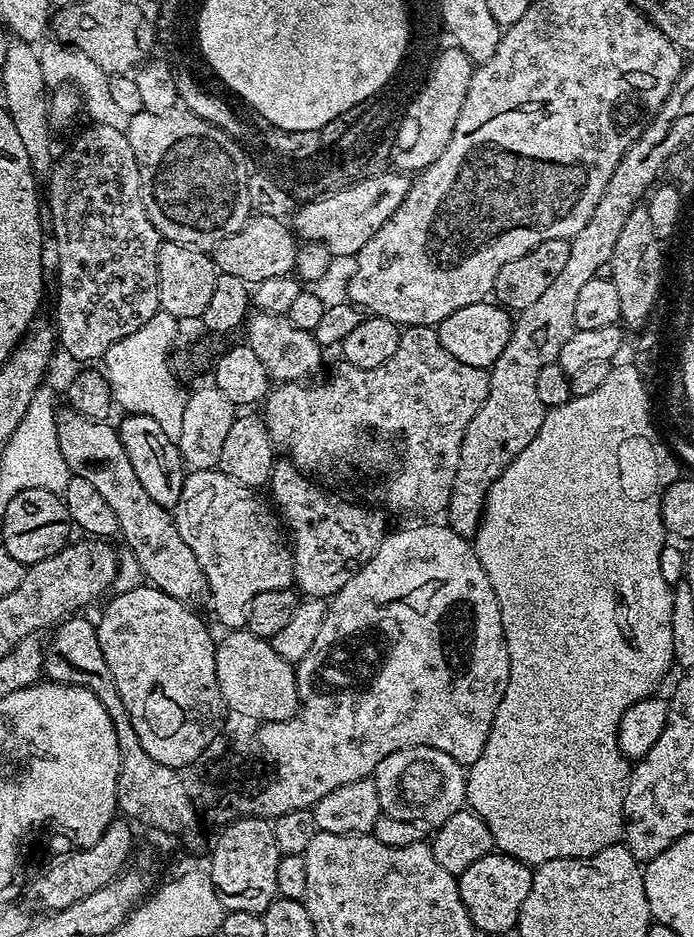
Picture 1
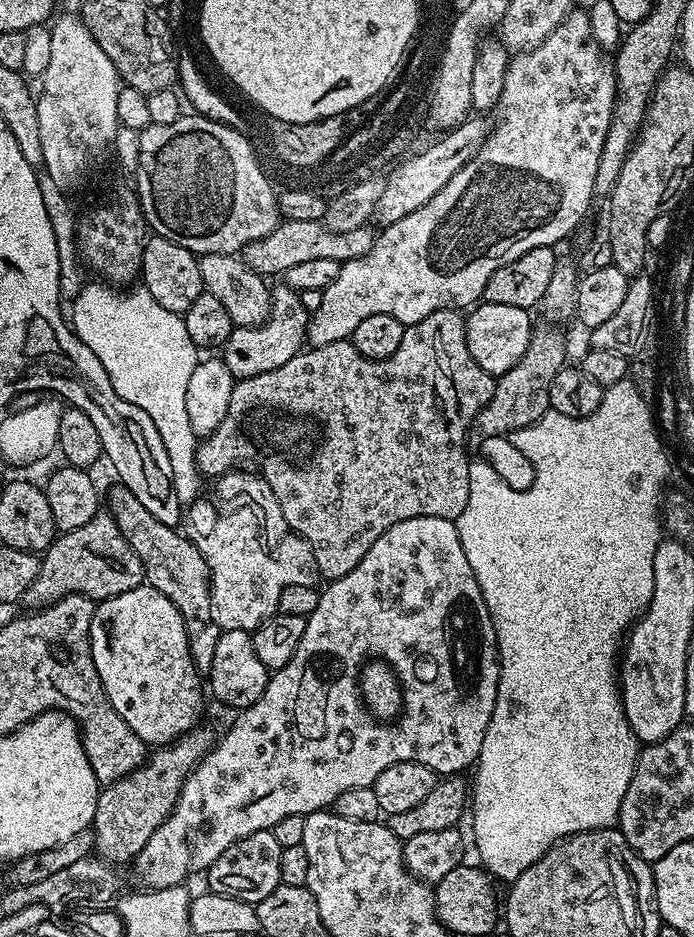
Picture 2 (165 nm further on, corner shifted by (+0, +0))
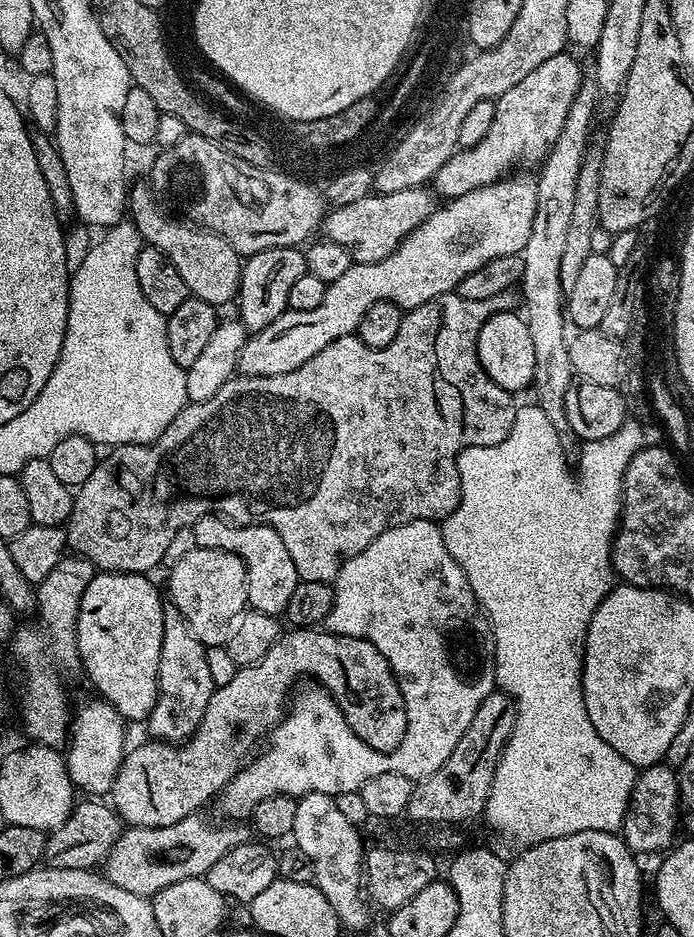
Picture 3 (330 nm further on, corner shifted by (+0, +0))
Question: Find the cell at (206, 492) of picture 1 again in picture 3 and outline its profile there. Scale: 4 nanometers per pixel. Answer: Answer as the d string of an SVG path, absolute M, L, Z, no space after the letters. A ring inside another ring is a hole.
M197 547L171 565L169 572L172 573L168 576L168 588L190 630L208 648L223 646L230 626L249 607L248 567L242 558L232 552Z

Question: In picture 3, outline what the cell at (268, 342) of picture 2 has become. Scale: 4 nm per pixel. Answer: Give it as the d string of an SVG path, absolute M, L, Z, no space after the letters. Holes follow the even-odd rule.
M299 247L262 250L243 261L240 269L238 319L249 333L261 332L266 326L270 326L270 322L274 322L282 313L289 311L290 288L307 270L303 251Z

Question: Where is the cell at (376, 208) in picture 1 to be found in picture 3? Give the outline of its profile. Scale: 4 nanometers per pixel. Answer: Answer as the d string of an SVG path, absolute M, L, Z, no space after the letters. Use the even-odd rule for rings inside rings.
M563 51L554 54L554 58L546 58L546 62L530 70L522 82L510 86L510 90L496 97L490 134L486 134L478 146L460 148L452 153L452 157L441 166L434 178L437 193L440 191L444 198L470 194L470 190L485 188L505 179L519 160L524 164L539 165L547 159L562 132L571 103L586 80L579 62L568 55L567 51Z

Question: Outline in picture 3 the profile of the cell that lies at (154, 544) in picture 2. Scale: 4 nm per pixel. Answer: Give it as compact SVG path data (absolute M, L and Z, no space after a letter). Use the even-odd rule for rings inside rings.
M165 607L162 622L162 654L158 662L158 698L148 716L146 727L153 741L177 745L189 740L196 733L206 706L210 706L212 693L217 685L210 674L208 648L190 630L180 609Z

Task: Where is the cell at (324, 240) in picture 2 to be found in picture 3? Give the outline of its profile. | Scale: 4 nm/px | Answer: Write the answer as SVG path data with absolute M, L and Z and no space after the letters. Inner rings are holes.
M421 186L397 192L369 194L358 198L358 202L333 207L324 217L323 235L329 240L338 242L340 246L346 246L355 263L382 262L382 258L394 254L394 250L398 250L401 242L419 224L426 222L434 211L433 193L431 191L428 193L428 190L427 187Z

